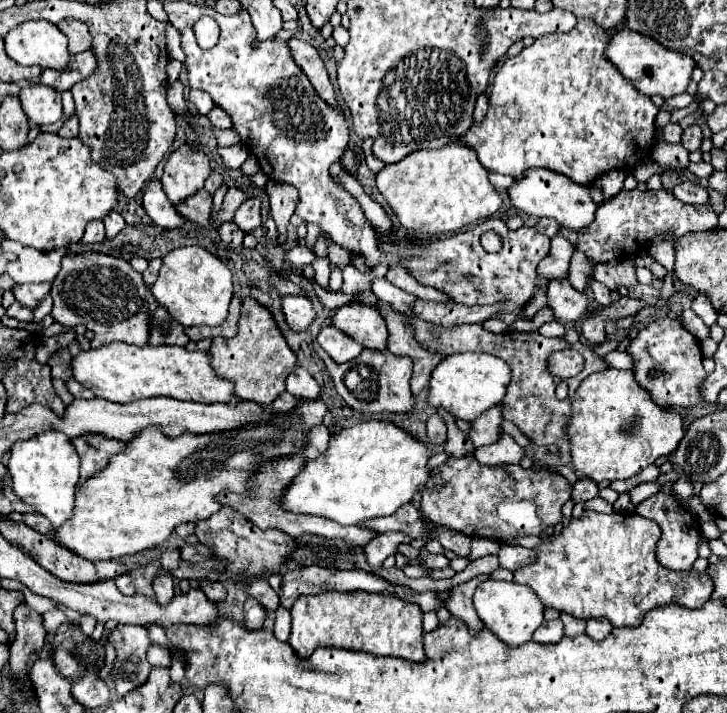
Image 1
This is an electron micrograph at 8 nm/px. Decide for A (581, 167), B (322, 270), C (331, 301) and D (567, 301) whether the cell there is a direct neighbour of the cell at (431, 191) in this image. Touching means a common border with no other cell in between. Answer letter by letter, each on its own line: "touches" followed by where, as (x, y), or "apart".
A: touches (476, 154)
B: apart
C: apart
D: apart

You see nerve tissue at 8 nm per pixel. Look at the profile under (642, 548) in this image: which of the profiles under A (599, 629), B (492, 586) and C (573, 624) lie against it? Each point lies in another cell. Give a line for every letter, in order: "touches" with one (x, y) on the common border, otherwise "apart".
A: touches (602, 618)
B: touches (532, 590)
C: touches (573, 615)

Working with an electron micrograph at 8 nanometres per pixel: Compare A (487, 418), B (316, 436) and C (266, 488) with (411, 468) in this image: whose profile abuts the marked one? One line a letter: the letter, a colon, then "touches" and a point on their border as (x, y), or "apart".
A: apart
B: touches (323, 452)
C: touches (306, 513)

